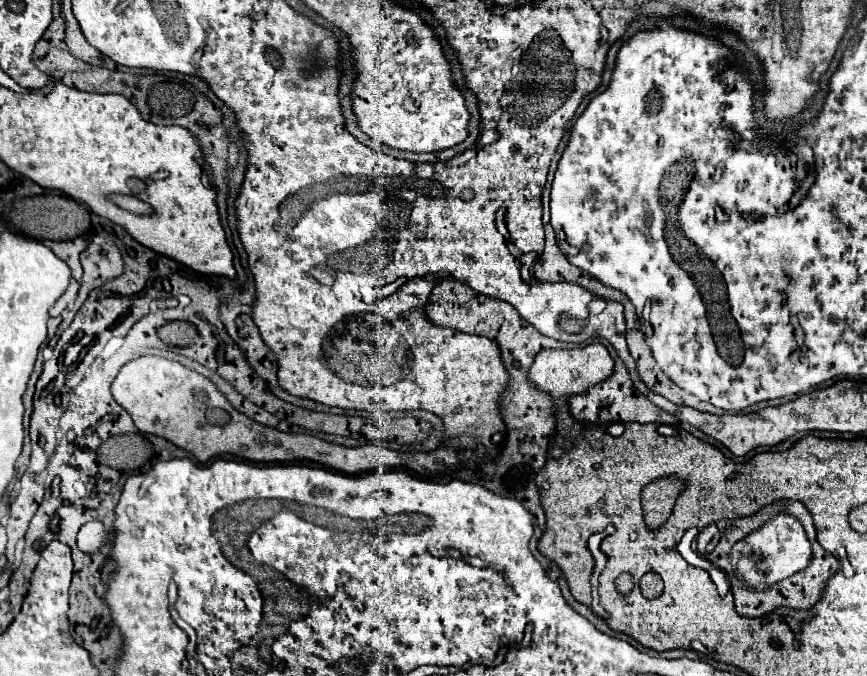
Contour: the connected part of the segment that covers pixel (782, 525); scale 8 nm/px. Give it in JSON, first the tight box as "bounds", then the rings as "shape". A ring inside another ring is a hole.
{"bounds":[730,514,812,586],"shape":[[[778,514],[774,520],[766,522],[762,528],[758,528],[756,532],[752,532],[748,538],[740,540],[738,544],[734,544],[732,552],[730,552],[730,562],[736,566],[736,562],[742,558],[740,552],[746,552],[746,546],[752,546],[752,548],[758,548],[762,558],[758,562],[760,566],[760,574],[766,582],[766,586],[772,586],[792,574],[796,574],[798,570],[806,568],[812,560],[812,550],[810,550],[810,542],[806,538],[806,532],[802,528],[802,524],[794,518],[794,516],[788,516],[788,514]],[[772,570],[780,570],[780,572],[772,572]]]}

